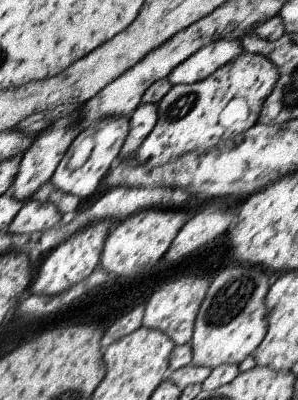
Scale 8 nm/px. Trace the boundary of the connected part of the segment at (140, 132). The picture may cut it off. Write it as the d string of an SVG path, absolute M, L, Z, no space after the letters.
M141 103L129 119L130 131L123 143L120 156L135 153L144 138L153 130L158 119L158 104Z

